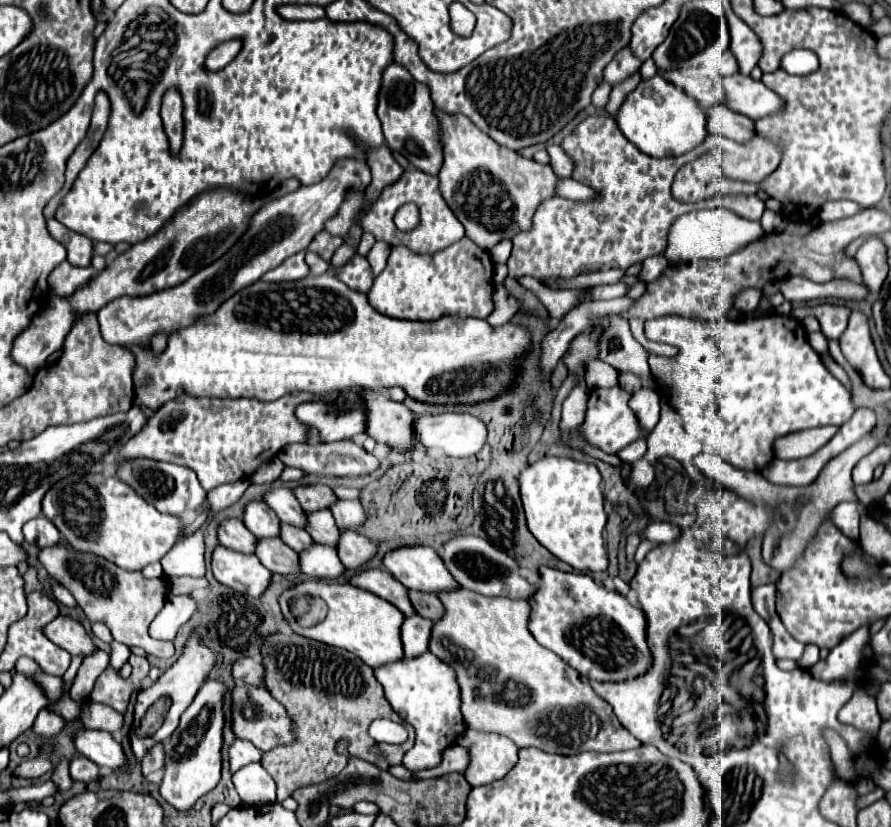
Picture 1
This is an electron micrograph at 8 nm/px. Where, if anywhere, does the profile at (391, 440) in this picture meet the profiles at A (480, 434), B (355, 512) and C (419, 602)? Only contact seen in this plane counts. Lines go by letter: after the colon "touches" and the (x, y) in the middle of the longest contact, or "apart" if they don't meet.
A: touches (413, 430)
B: apart
C: apart

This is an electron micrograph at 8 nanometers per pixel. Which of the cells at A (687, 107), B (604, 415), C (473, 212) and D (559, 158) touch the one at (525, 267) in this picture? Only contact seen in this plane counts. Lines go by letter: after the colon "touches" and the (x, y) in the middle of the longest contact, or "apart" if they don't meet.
A: touches (650, 154)
B: apart
C: touches (532, 217)
D: touches (568, 157)

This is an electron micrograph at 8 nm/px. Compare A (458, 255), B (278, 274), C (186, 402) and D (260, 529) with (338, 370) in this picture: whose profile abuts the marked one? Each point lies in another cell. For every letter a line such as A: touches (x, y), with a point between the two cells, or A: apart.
A: touches (419, 320)
B: touches (285, 281)
C: touches (235, 397)
D: apart

